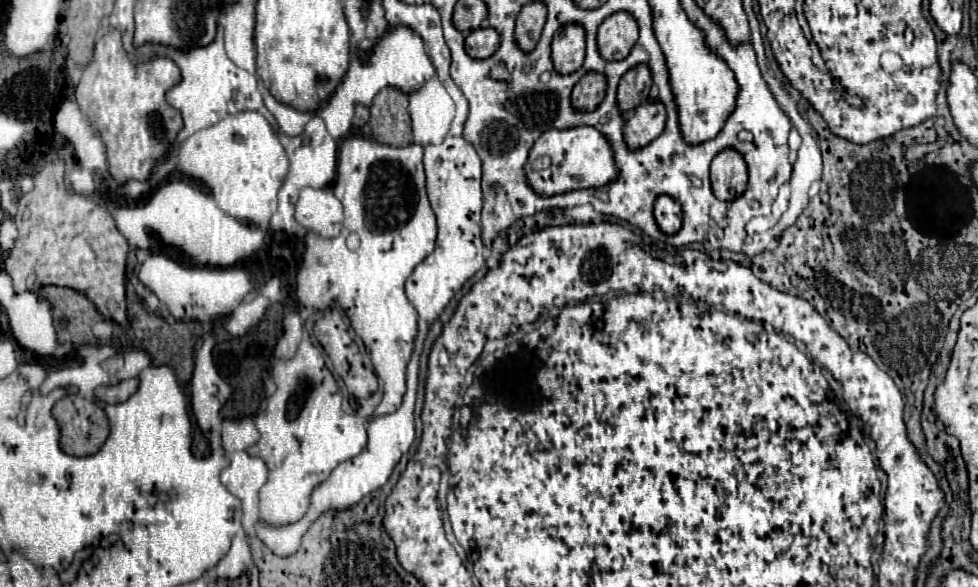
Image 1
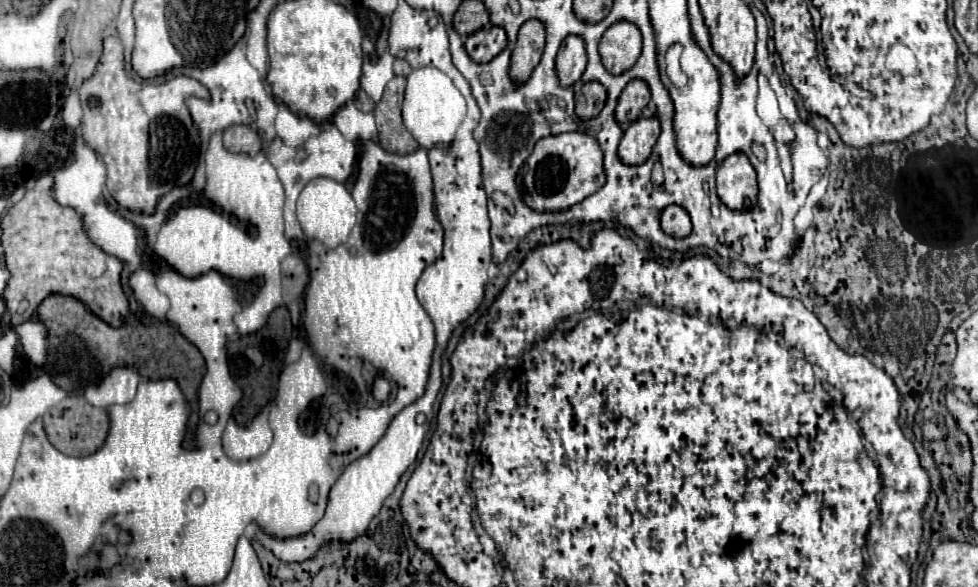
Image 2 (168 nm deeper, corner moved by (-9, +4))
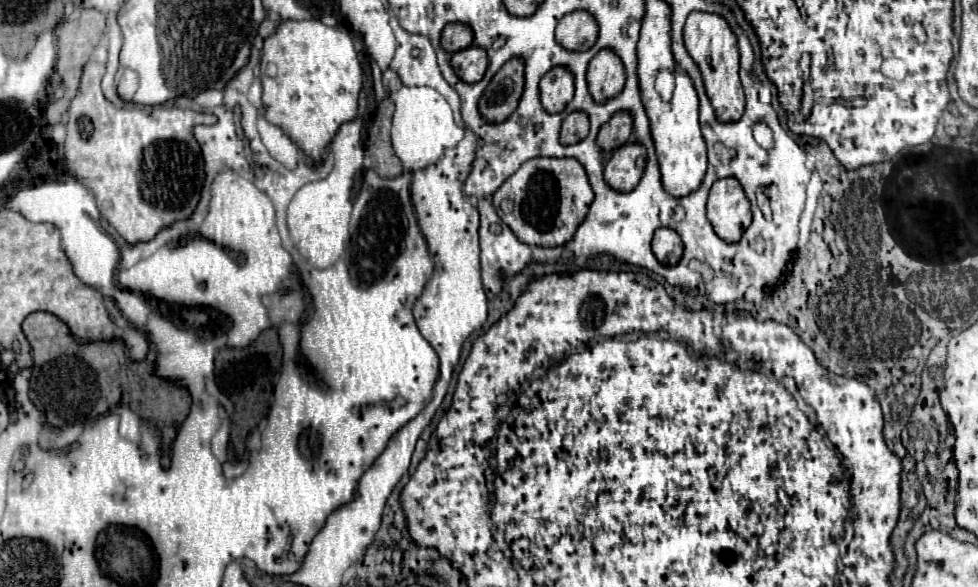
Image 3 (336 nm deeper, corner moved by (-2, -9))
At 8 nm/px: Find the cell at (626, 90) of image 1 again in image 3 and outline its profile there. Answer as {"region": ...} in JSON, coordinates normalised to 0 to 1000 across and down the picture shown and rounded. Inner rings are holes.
{"region":[[[636,187],[636,191],[630,191],[622,211],[618,211],[611,225],[611,249],[616,256],[628,256],[636,245],[642,242],[644,228],[646,228],[646,218],[648,218],[648,201],[642,187]]]}

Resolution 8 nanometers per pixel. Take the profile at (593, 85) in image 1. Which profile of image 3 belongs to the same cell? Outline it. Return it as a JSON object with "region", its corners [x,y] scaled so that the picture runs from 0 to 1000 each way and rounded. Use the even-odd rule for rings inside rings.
{"region":[[[585,191],[579,198],[577,211],[575,211],[575,225],[573,225],[573,242],[575,245],[589,245],[595,235],[601,232],[603,221],[603,204],[599,191]]]}

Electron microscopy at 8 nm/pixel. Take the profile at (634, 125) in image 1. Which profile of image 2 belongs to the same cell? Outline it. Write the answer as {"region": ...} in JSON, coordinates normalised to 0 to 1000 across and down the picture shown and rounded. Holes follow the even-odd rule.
{"region":[[[651,203],[643,213],[643,220],[637,227],[637,237],[633,244],[633,271],[639,281],[655,281],[662,274],[662,267],[668,257],[668,247],[674,233],[674,203]]]}

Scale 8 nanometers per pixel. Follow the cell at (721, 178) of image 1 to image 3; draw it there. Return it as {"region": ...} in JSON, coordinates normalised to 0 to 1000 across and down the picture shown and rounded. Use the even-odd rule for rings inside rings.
{"region":[[[736,303],[724,334],[724,375],[742,412],[755,412],[769,378],[767,344],[753,303]]]}

